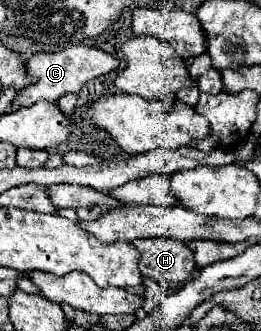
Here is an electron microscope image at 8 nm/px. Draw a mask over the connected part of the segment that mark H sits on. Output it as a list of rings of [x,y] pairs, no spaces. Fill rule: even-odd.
[[[149,238],[133,240],[133,244],[141,252],[139,270],[145,278],[151,278],[159,284],[179,284],[197,272],[195,258],[185,242],[169,238]]]

